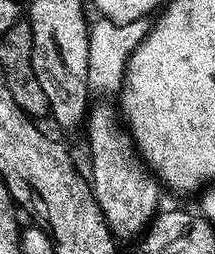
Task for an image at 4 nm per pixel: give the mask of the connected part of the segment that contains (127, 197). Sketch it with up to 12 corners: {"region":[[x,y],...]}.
{"region":[[110,107],[85,126],[94,200],[108,221],[153,220],[160,183]]}

